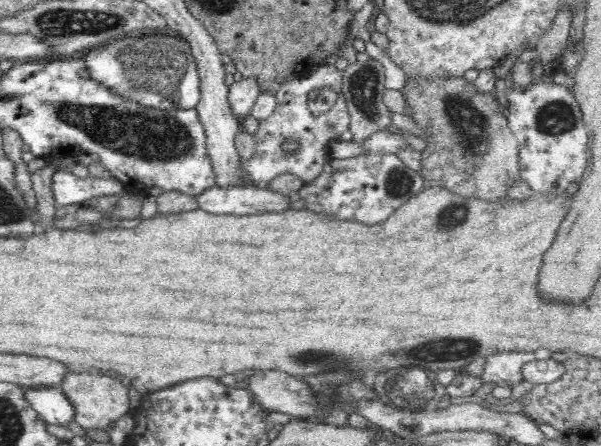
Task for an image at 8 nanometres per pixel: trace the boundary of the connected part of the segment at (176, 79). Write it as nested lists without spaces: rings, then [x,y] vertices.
[[[157,32],[145,33],[135,38],[113,40],[110,44],[85,50],[82,63],[90,72],[91,78],[107,85],[121,97],[135,100],[146,107],[196,108],[200,99],[200,76],[189,45],[180,38],[162,35]]]

